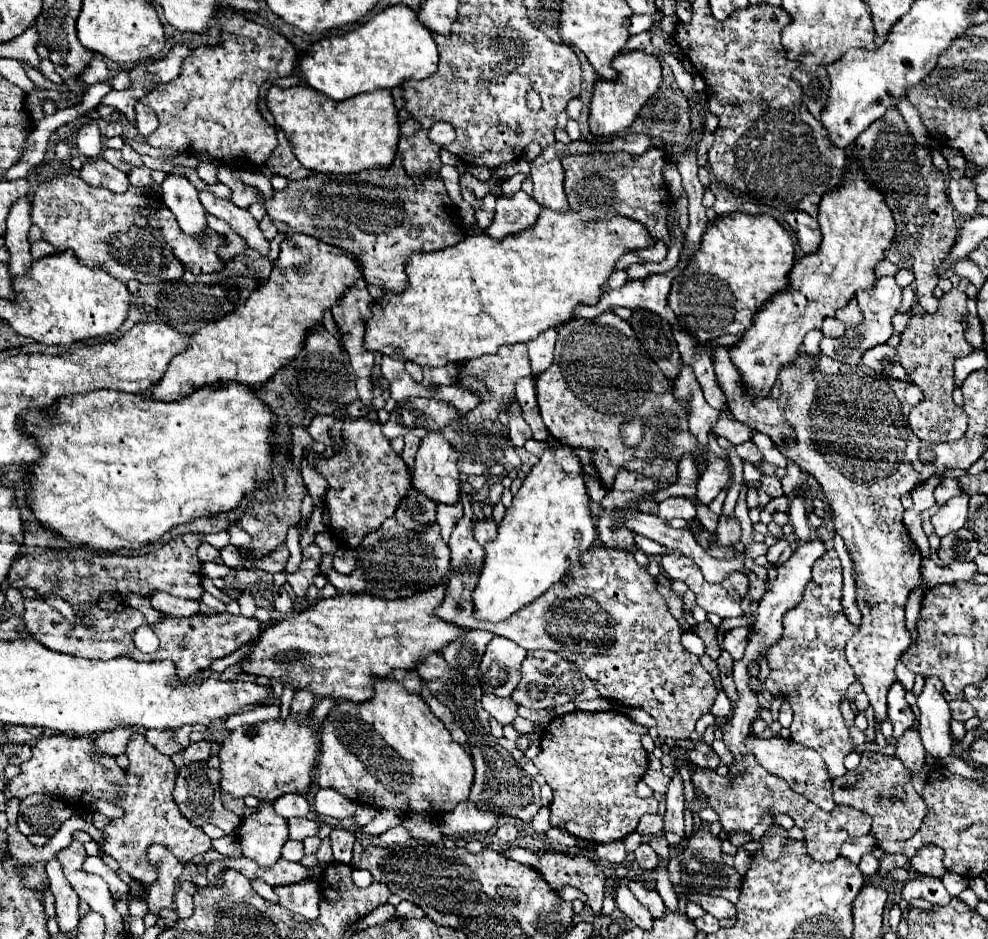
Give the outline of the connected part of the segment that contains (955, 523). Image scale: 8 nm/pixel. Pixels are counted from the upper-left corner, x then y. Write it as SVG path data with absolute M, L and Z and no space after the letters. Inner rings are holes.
M958 496L948 500L948 504L932 516L932 526L938 538L950 532L958 532L966 524L968 516L968 496Z

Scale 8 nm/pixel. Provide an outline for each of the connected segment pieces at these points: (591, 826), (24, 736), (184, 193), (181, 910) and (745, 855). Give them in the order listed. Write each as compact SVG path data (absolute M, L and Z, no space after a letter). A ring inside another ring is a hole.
M608 710L608 712L572 712L556 716L542 732L540 754L534 758L536 768L546 778L546 784L554 790L554 800L550 804L552 826L568 830L572 836L586 842L612 842L622 840L636 830L638 820L644 814L656 814L658 802L654 798L642 800L636 796L636 784L648 770L646 750L642 748L640 736L646 728L634 724L628 716Z
M8 726L6 728L6 736L10 742L16 742L16 744L28 744L36 738L42 736L41 727L30 726Z
M172 174L162 182L162 202L174 212L180 228L190 236L202 236L206 230L206 216L204 208L198 200L198 190L192 186L192 182L184 174Z
M178 890L174 894L174 910L178 912L180 918L190 918L194 914L194 902L192 902L192 894L188 894L186 890Z
M740 846L740 848L738 848L738 852L736 852L736 856L734 856L734 860L736 860L734 868L738 870L738 874L740 874L740 876L746 876L746 872L750 870L750 860L752 860L752 854L750 854L744 846Z

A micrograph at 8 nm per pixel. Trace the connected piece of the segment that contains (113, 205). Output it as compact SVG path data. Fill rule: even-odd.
M60 176L48 182L42 182L34 196L32 196L32 224L42 230L42 236L46 242L50 242L58 252L60 250L74 250L74 254L88 266L100 264L104 266L112 276L116 276L122 282L138 280L140 284L160 284L170 282L182 276L184 266L168 252L168 246L164 244L164 238L160 236L160 230L146 224L144 214L138 210L140 204L148 204L150 192L148 188L134 188L130 186L128 192L116 194L108 188L98 188L86 184L78 176Z

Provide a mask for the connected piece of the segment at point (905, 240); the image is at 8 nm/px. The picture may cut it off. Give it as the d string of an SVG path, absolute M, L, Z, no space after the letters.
M890 108L880 120L870 124L856 138L856 142L846 148L846 154L860 160L866 176L884 192L894 212L896 236L892 248L886 252L886 260L892 260L896 266L910 268L914 272L918 304L928 314L936 314L938 298L934 296L934 288L938 284L938 276L934 268L942 262L944 256L950 254L960 236L952 216L954 210L946 194L944 174L932 164L930 150L916 144L896 108Z

